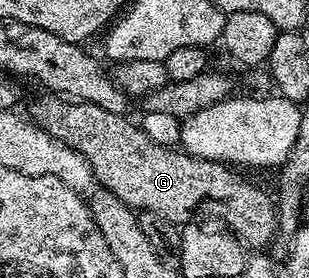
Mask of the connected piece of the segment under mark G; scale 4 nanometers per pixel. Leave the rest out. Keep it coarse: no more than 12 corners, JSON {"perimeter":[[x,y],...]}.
{"perimeter":[[52,93],[33,122],[134,211],[196,207],[246,248],[278,234],[274,196],[232,166],[159,145],[125,115]]}

